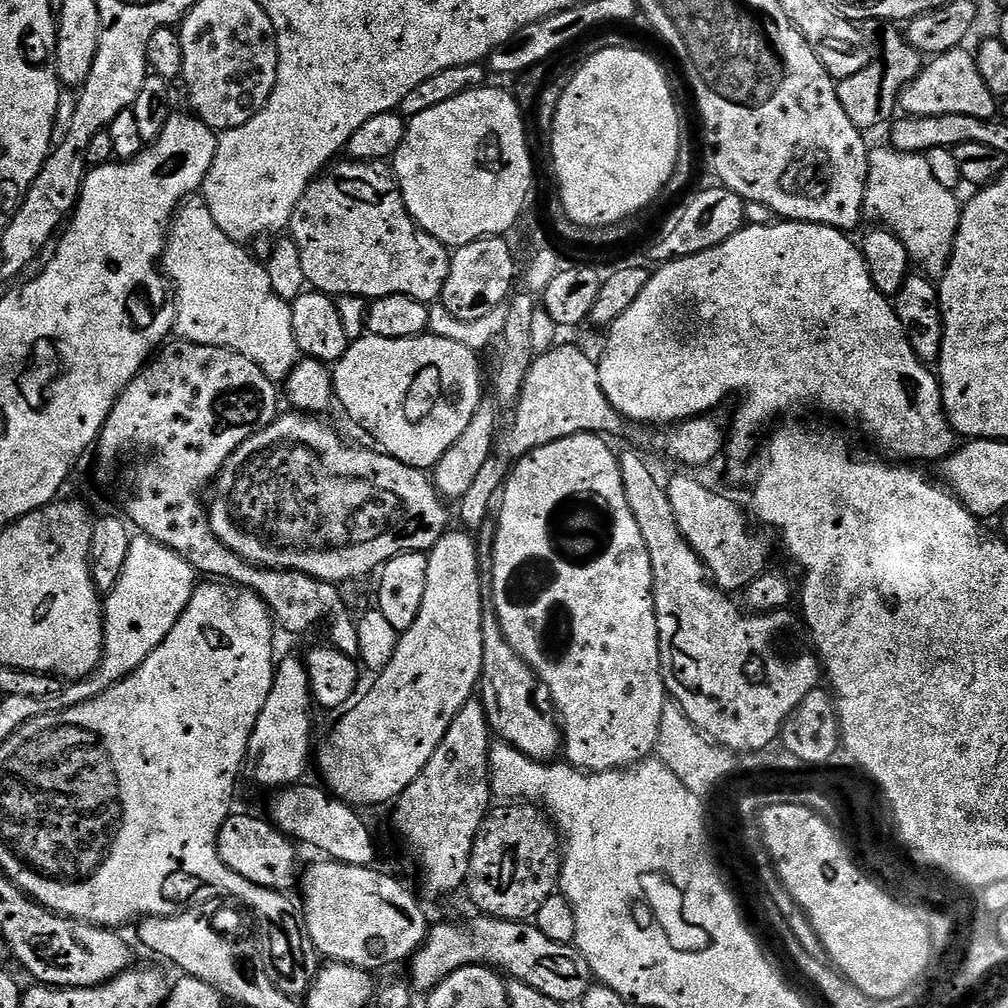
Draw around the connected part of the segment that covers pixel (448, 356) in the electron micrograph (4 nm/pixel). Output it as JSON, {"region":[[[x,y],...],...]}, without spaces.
{"region":[[[365,334],[361,340],[349,343],[344,357],[332,368],[334,400],[366,435],[380,443],[379,451],[411,468],[432,470],[442,454],[462,438],[462,430],[470,426],[470,418],[474,418],[481,400],[485,399],[480,358],[466,346],[441,336],[425,334],[409,340],[391,340]]]}

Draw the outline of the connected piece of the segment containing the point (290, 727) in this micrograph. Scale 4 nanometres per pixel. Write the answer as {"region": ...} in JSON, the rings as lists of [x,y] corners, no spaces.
{"region":[[[288,656],[279,661],[276,665],[276,677],[272,683],[270,690],[270,698],[266,698],[266,706],[262,706],[262,714],[258,714],[258,722],[254,722],[254,730],[250,734],[250,742],[248,743],[248,759],[246,761],[246,776],[253,780],[260,788],[272,788],[271,790],[279,790],[282,788],[290,788],[294,784],[299,784],[305,779],[304,771],[307,770],[308,764],[310,768],[310,757],[314,752],[314,744],[312,748],[312,708],[314,709],[314,701],[312,699],[312,691],[310,690],[310,682],[308,681],[308,666],[303,659],[300,660],[296,656]]]}

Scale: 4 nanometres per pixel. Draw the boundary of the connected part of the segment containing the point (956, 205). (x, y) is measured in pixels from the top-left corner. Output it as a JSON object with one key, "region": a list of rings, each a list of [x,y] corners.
{"region":[[[891,146],[871,149],[868,158],[868,189],[864,207],[869,213],[877,216],[879,223],[892,232],[906,246],[909,257],[921,264],[929,277],[943,276],[948,260],[952,256],[952,247],[956,245],[956,235],[960,229],[961,201],[956,201],[957,193],[951,188],[942,186],[934,173],[930,171],[927,155],[919,152],[897,152]]]}

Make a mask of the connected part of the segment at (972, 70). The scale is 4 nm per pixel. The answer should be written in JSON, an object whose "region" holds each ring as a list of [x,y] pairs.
{"region":[[[967,47],[951,48],[949,52],[942,52],[931,57],[932,60],[921,67],[917,74],[904,91],[900,94],[898,105],[901,113],[909,116],[945,116],[946,114],[966,114],[970,118],[982,118],[983,120],[993,119],[998,112],[998,98],[986,84],[978,66],[976,57],[971,51],[967,52]]]}

